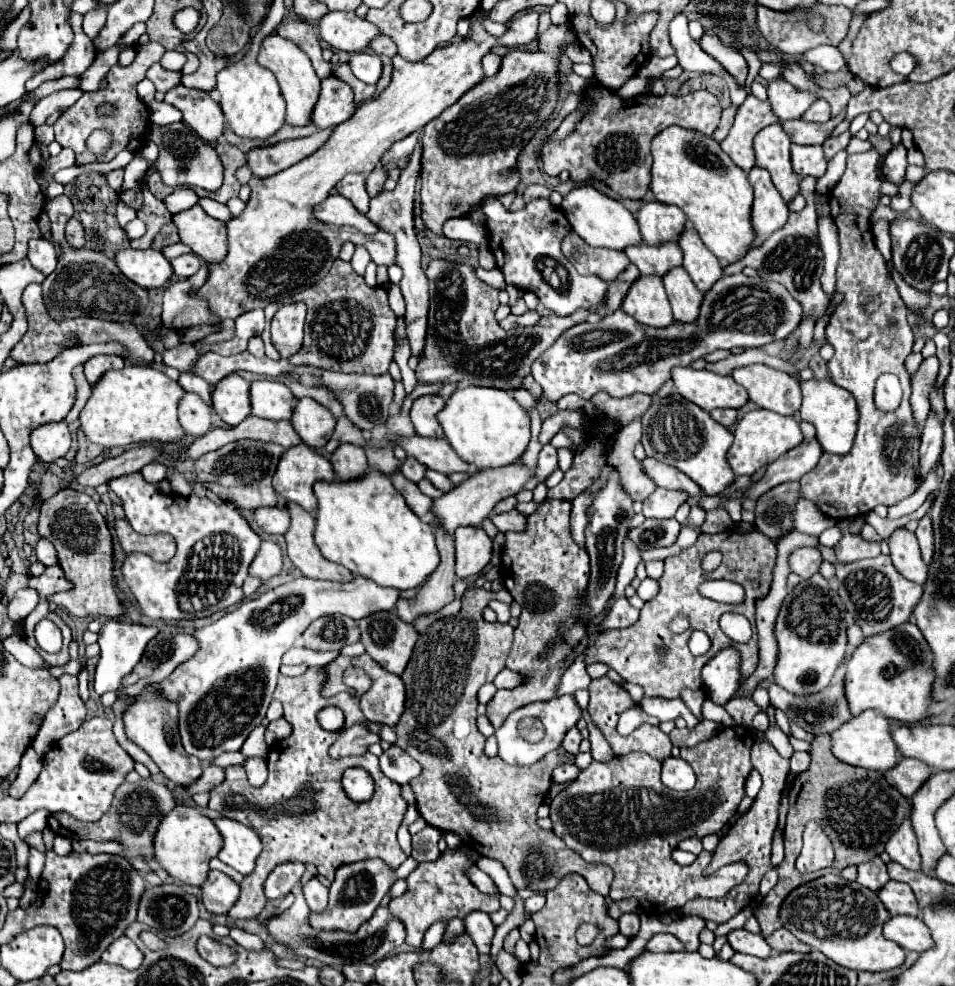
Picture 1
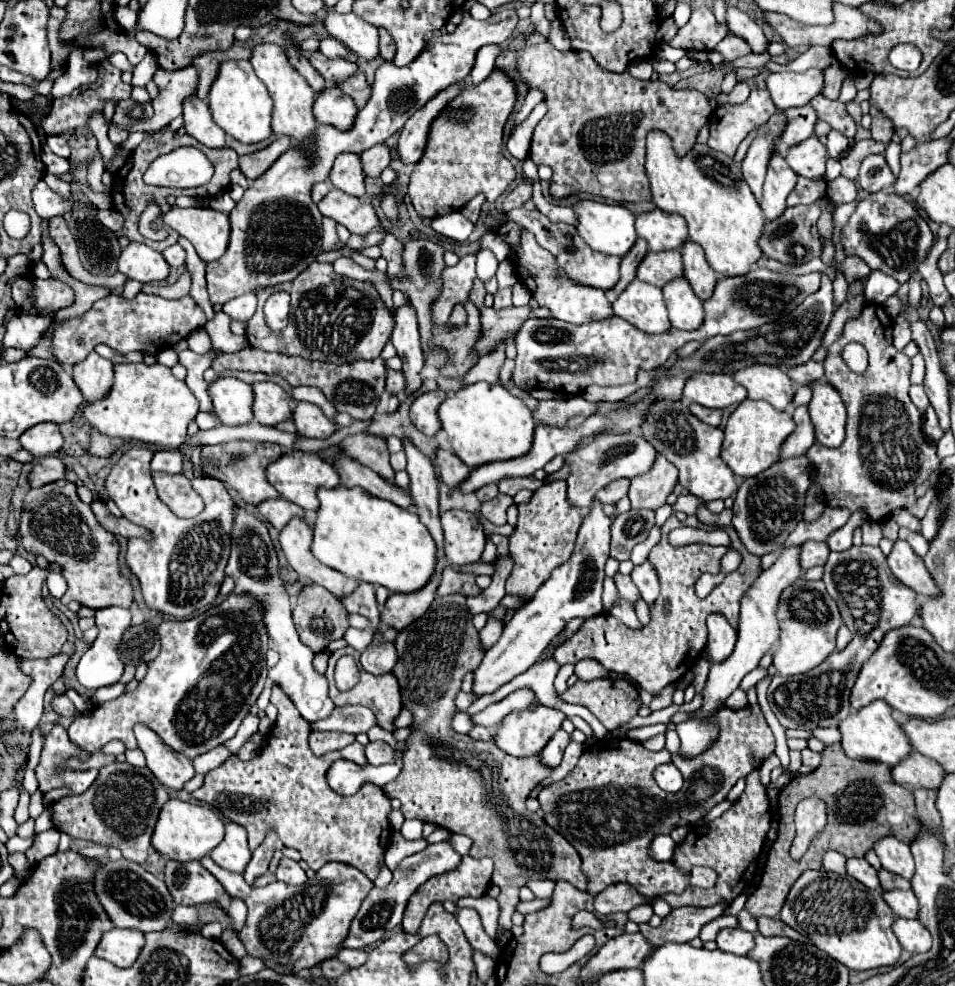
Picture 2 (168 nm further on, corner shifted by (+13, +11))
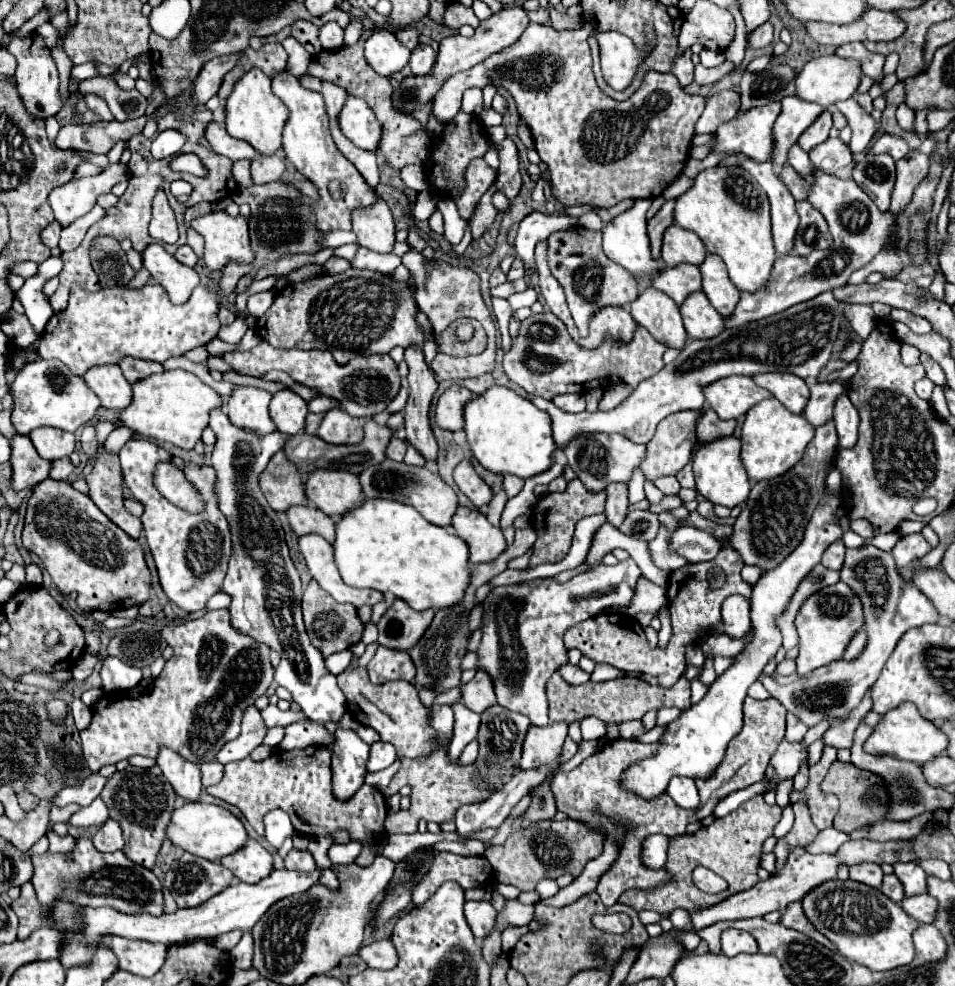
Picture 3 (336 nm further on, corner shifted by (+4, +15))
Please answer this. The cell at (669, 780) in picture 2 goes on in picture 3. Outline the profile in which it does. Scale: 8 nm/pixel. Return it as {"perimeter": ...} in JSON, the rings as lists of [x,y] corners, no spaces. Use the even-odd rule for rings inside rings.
{"perimeter":[[[672,777],[666,791],[684,809],[696,809],[700,803],[694,779],[690,777]]]}

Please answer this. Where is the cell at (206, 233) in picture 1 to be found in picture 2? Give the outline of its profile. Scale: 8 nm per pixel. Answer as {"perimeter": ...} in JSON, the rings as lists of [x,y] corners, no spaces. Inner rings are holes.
{"perimeter":[[[173,207],[163,215],[163,223],[187,237],[205,263],[219,259],[227,251],[231,225],[229,215],[221,211],[213,211],[209,207]]]}

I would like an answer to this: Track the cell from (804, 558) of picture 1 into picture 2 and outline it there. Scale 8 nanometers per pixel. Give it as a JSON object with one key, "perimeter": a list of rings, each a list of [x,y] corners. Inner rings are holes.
{"perimeter":[[[807,541],[807,543],[803,543],[803,551],[801,551],[801,567],[807,571],[815,565],[825,565],[829,553],[831,553],[831,549],[827,543]]]}

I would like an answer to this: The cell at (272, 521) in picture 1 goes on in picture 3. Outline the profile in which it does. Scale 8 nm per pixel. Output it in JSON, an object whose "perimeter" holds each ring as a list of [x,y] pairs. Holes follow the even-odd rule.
{"perimeter":[[[294,505],[286,511],[286,517],[296,535],[318,533],[326,541],[334,541],[334,521],[314,505]]]}

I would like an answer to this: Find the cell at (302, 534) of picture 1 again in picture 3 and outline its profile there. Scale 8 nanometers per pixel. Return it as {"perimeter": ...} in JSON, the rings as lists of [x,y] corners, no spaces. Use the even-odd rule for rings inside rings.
{"perimeter":[[[316,533],[302,535],[302,537],[298,537],[298,549],[304,555],[312,577],[338,603],[352,603],[354,607],[376,605],[384,597],[376,589],[354,589],[354,587],[346,585],[334,565],[332,545],[324,537],[318,537]]]}

